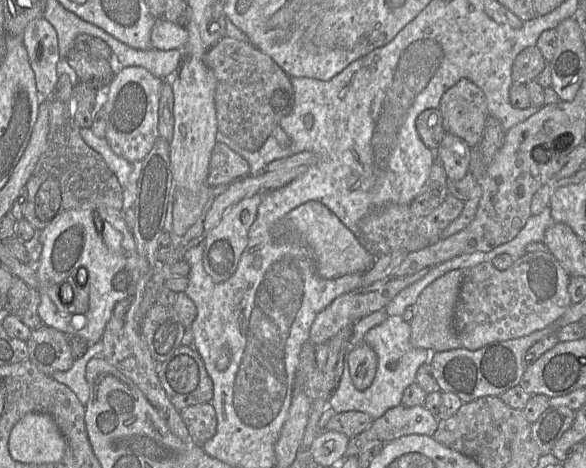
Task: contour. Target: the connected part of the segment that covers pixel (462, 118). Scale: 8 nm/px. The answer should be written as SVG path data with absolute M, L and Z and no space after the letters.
M460 79L443 94L439 110L445 133L477 148L488 119L487 100L478 86L469 79Z

